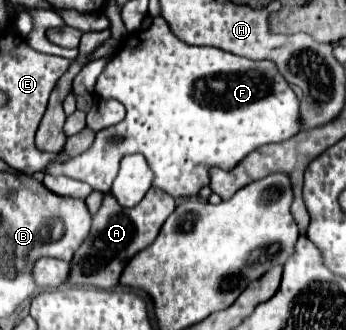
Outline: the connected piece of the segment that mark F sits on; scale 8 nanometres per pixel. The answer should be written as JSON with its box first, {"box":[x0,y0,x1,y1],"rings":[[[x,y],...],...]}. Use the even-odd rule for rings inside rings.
{"box":[44,17,304,199],"rings":[[[154,17],[150,29],[136,31],[126,37],[118,55],[112,57],[112,63],[106,65],[104,73],[96,81],[94,91],[98,97],[118,99],[124,103],[124,121],[98,131],[94,143],[84,153],[64,163],[48,163],[44,167],[44,173],[78,179],[96,191],[108,193],[120,171],[120,159],[130,153],[140,153],[154,173],[154,189],[162,189],[174,199],[198,195],[200,187],[208,183],[210,167],[232,171],[258,147],[286,141],[302,131],[304,121],[300,115],[300,99],[274,65],[276,63],[272,61],[252,61],[216,47],[188,45],[172,35],[170,25],[164,17]]]}

